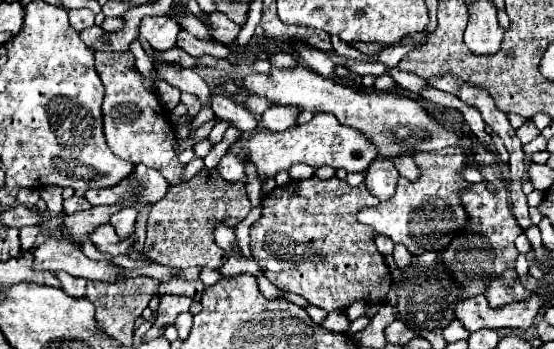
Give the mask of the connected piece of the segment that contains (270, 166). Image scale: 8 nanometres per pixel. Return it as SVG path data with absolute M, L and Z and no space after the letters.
M318 113L312 117L312 121L304 125L294 125L288 131L272 133L272 131L256 131L250 137L240 137L230 145L222 161L218 163L218 173L226 181L240 181L246 185L246 175L244 167L252 163L258 171L258 179L266 181L276 177L278 171L288 171L296 163L306 163L310 167L322 167L330 165L334 169L346 169L348 173L358 173L364 171L374 159L376 159L376 149L372 143L356 129L344 127L338 123L338 119L330 113Z

